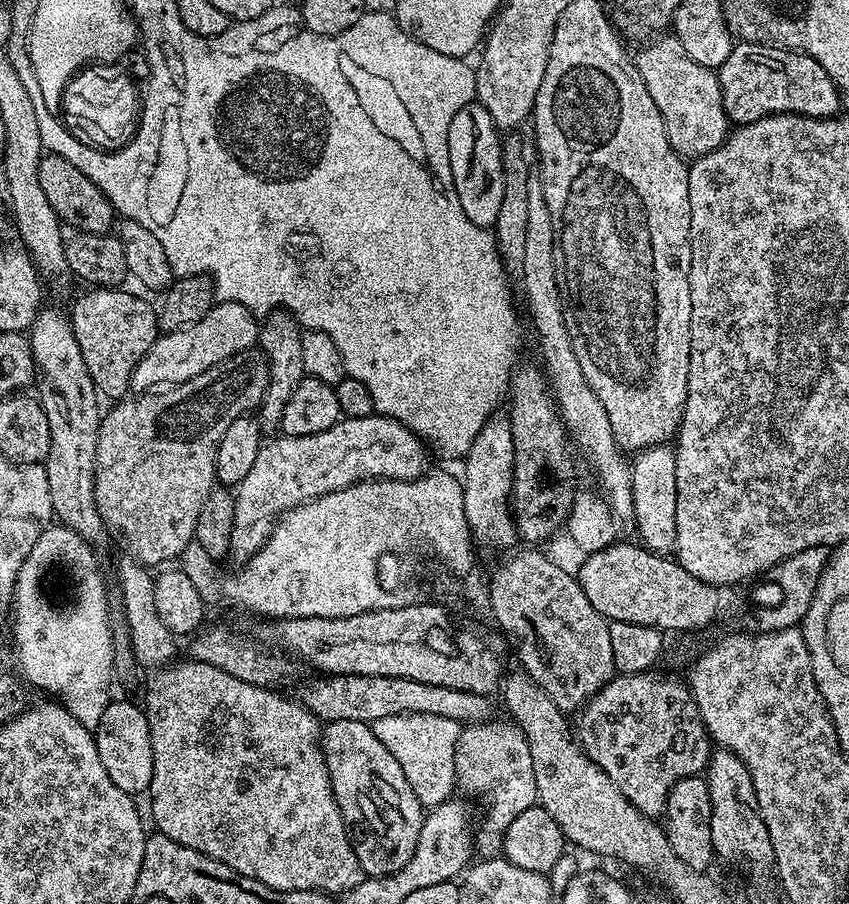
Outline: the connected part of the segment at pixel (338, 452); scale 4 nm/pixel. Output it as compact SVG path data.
M373 414L366 418L341 418L330 430L305 436L277 435L277 440L265 443L254 458L254 466L246 478L235 489L234 530L232 531L231 555L247 558L264 547L272 536L277 519L300 504L307 504L318 496L325 496L334 490L348 488L359 480L417 480L429 471L428 452L425 441L410 431L402 422L389 416Z

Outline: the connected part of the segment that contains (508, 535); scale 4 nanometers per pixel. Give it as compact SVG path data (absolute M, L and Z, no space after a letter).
M502 412L493 413L492 419L482 426L478 432L478 438L470 446L468 455L463 457L464 472L462 471L462 483L464 485L464 501L466 502L466 522L472 532L473 541L485 544L488 548L512 548L518 544L516 521L510 511L512 498L512 471L514 470L514 442L512 441L512 421Z

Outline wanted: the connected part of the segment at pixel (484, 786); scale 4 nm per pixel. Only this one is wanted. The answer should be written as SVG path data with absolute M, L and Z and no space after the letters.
M493 718L481 724L469 724L461 731L456 747L456 786L468 796L481 796L485 800L484 808L488 813L479 817L474 832L474 848L481 857L492 858L503 849L504 835L510 830L510 822L522 814L522 810L537 803L536 783L534 782L534 758L530 758L530 746L524 732L511 718Z

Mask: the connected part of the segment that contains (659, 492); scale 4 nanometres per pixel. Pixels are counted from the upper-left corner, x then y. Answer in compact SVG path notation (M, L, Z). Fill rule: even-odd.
M671 447L645 448L635 453L632 465L634 486L634 527L640 534L639 543L650 552L672 554L678 538L678 478L676 477L676 453Z

